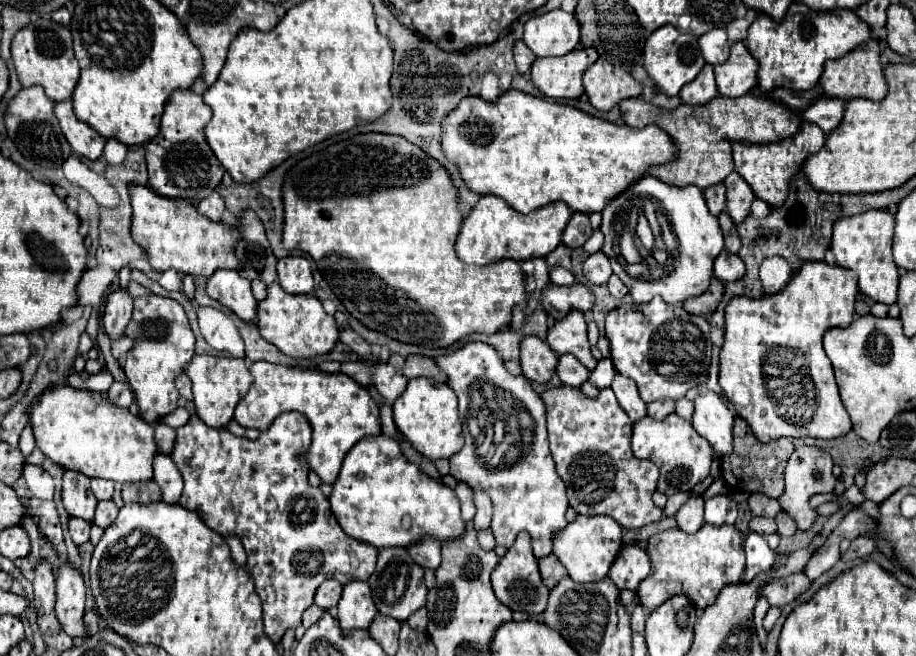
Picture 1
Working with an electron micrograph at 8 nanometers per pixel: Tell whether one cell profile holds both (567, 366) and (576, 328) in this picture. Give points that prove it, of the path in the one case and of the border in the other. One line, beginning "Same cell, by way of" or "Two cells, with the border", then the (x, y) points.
Two cells, with the border (558, 356), (572, 354), (575, 358), (577, 358), (579, 362), (581, 362), (583, 366), (585, 366), (586, 369), (589, 369), (590, 371)

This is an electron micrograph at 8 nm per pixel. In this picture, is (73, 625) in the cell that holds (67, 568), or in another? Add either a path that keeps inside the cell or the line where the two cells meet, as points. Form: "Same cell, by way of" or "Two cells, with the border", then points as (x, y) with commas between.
Same cell, by way of (61, 614), (67, 621)

